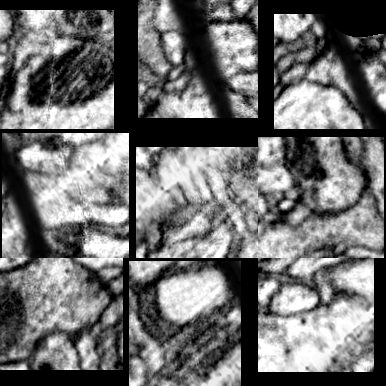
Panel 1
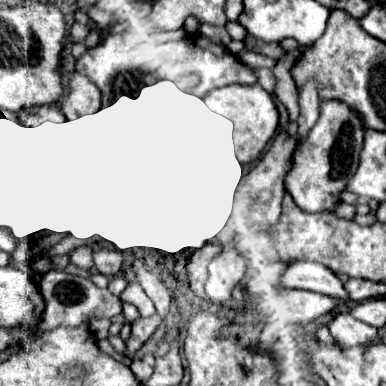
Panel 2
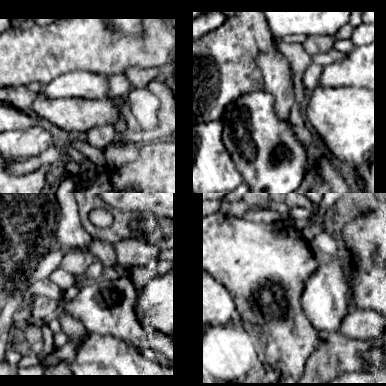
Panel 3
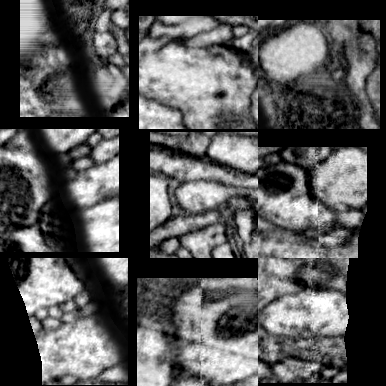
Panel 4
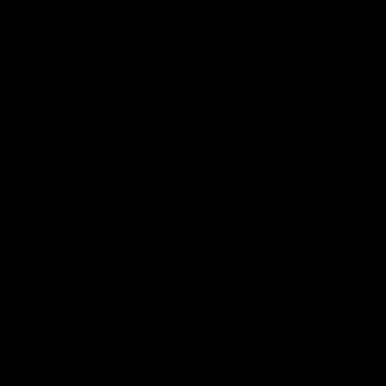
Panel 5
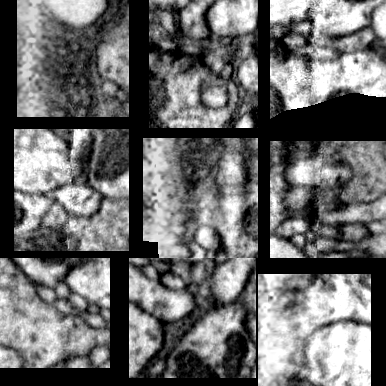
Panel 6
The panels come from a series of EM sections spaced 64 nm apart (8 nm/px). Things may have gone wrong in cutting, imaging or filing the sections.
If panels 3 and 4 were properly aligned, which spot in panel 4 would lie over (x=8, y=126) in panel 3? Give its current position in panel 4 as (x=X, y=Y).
(x=187, y=175)

